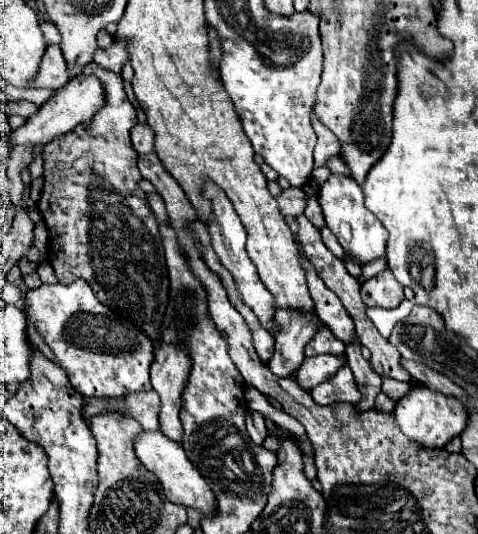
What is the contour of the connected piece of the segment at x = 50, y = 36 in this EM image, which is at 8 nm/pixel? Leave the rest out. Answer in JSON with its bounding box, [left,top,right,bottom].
[42,22,60,44]

